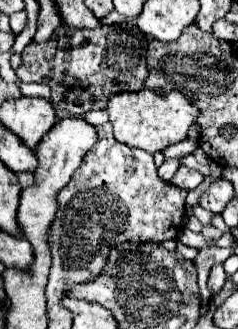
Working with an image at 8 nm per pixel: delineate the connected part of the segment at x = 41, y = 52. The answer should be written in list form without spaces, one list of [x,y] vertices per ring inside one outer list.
[[[134,23],[120,25],[100,25],[96,29],[74,29],[60,27],[46,43],[28,43],[22,51],[22,63],[18,67],[18,79],[22,83],[46,83],[52,89],[52,103],[60,111],[66,111],[74,117],[82,117],[92,109],[106,109],[108,99],[116,93],[138,91],[144,87],[148,75],[146,69],[146,47],[148,39]]]

